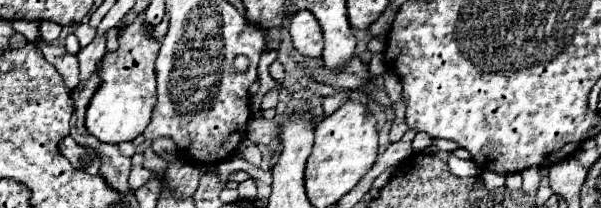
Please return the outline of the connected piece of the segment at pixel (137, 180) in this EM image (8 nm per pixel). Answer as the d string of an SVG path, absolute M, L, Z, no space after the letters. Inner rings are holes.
M135 154L131 160L133 160L133 168L131 168L131 176L129 176L129 186L131 186L131 190L137 190L153 178L153 172L143 166L143 154Z

